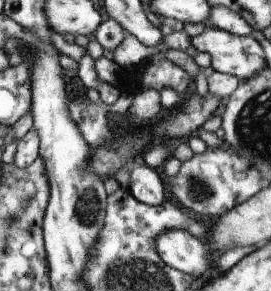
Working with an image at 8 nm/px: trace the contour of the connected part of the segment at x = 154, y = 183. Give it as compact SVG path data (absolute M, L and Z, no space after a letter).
M135 165L131 168L127 188L131 196L142 204L159 205L166 200L161 178L147 166Z

